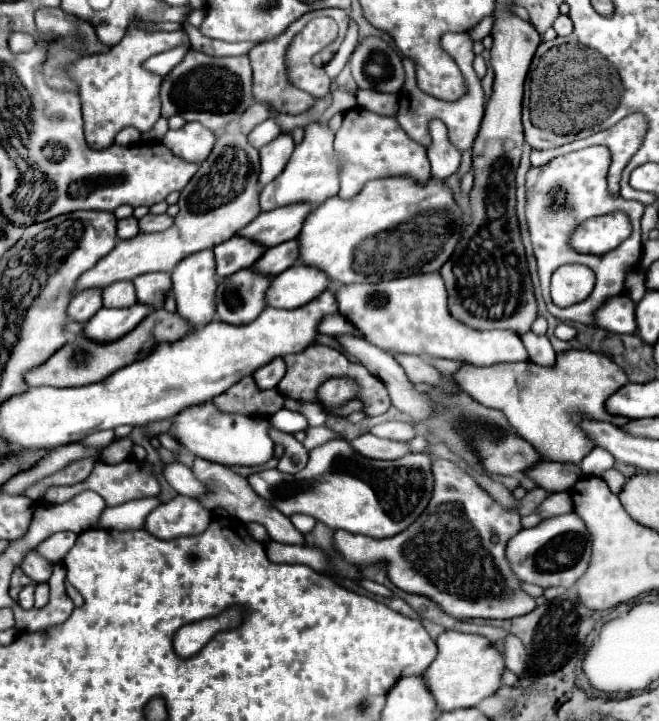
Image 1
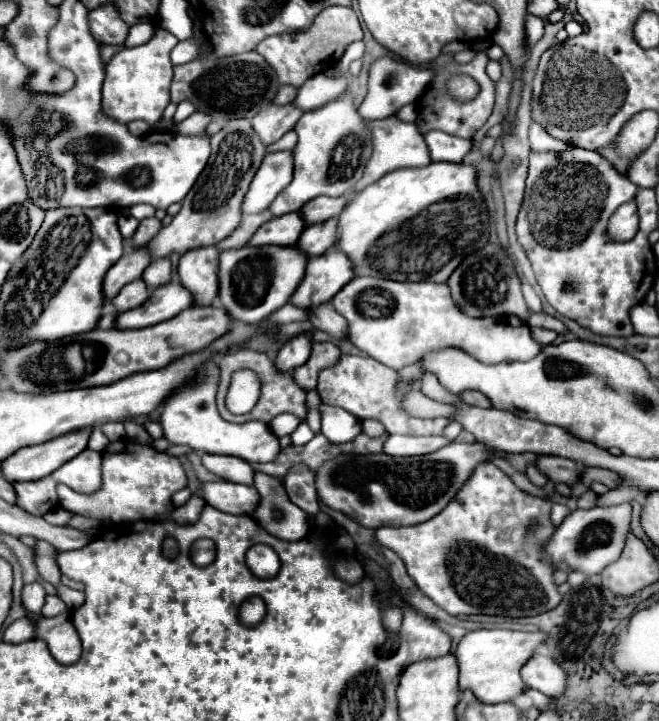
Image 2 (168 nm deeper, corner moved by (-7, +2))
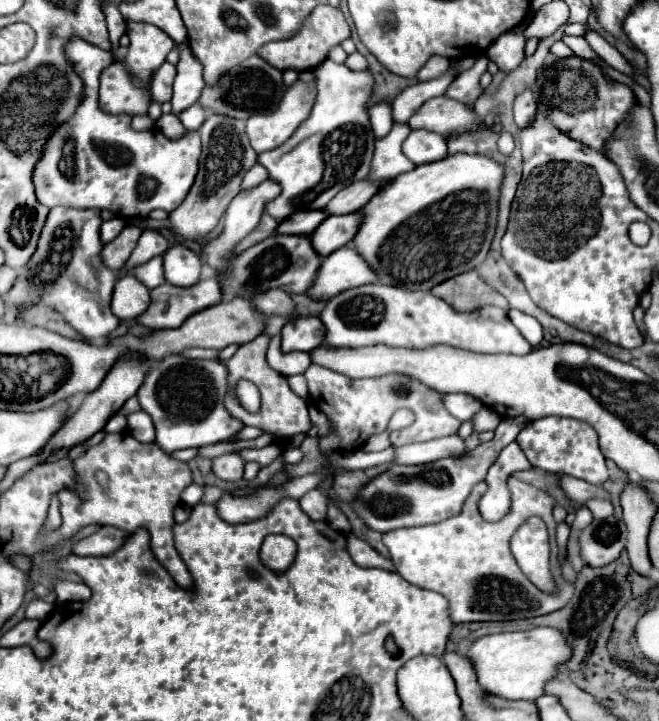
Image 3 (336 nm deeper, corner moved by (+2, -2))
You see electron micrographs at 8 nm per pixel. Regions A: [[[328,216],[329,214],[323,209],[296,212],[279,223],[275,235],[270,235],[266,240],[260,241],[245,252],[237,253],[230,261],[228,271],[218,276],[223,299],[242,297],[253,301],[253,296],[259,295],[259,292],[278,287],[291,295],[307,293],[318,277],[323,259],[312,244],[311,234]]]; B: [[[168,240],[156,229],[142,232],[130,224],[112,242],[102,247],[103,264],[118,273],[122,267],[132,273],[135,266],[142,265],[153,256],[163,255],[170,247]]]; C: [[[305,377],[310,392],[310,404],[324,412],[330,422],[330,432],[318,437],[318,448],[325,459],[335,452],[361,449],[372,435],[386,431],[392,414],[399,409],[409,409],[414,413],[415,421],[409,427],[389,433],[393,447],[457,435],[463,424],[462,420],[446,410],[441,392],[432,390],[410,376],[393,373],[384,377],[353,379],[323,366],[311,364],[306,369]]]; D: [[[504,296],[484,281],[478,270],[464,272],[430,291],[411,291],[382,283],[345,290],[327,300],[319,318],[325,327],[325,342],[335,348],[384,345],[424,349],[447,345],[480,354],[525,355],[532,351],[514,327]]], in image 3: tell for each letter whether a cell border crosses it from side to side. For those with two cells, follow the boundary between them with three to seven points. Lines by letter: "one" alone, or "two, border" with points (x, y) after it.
A: two, border (276, 233), (293, 234), (310, 235)
B: two, border (142, 232), (127, 258), (125, 266)
C: one
D: two, border (428, 291), (440, 297), (458, 311), (474, 310), (487, 304), (501, 306), (507, 310)

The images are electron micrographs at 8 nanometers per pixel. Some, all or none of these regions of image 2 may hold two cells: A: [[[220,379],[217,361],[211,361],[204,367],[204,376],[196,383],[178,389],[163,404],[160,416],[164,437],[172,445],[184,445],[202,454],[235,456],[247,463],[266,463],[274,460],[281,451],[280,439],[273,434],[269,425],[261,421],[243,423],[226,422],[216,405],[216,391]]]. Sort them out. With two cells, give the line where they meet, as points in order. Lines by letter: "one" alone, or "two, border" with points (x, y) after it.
A: one

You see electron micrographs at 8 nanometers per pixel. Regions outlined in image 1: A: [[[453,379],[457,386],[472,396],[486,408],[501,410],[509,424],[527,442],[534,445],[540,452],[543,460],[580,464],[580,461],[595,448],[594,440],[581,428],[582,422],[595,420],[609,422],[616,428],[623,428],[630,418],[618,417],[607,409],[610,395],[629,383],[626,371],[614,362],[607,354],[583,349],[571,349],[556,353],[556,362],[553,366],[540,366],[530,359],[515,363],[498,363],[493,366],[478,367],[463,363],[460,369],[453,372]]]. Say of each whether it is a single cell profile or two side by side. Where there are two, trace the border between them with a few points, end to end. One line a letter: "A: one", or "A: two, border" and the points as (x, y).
A: one

